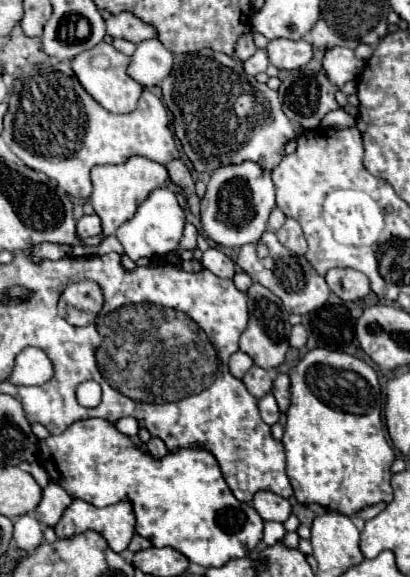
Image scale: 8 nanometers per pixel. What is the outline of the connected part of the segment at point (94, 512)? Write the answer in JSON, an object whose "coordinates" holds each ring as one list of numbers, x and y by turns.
{"coordinates":[[73,499,73,503,65,509,61,521,55,525,55,533,57,533,57,537,73,537,73,535,83,533,87,529,93,529,93,531,101,533,115,553,125,551,131,537,133,537,133,533,135,533,133,503,123,499,123,501,119,501,115,505,109,505,109,507,95,507,95,505,91,505,91,503,83,501,83,499]]}

